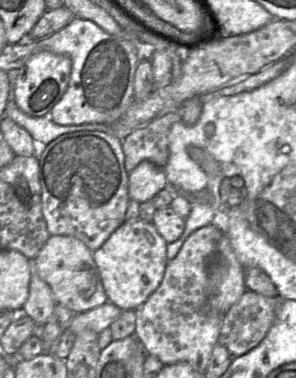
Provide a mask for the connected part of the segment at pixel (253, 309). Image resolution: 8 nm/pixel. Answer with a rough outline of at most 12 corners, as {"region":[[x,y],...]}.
{"region":[[247,290],[223,316],[218,344],[233,357],[257,347],[277,297]]}

